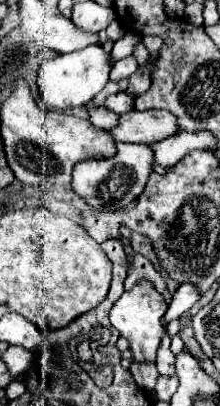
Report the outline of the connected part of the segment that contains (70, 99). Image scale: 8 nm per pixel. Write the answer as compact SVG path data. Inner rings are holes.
M91 45L85 49L79 49L75 53L57 55L53 61L47 61L39 69L39 89L53 111L65 111L71 107L79 107L89 103L109 81L111 73L111 53L103 49L103 45Z

